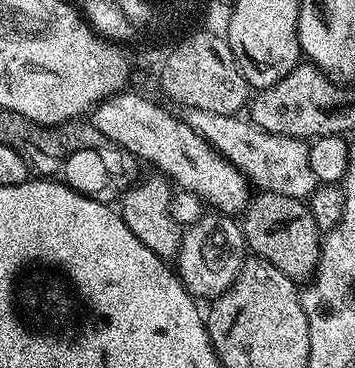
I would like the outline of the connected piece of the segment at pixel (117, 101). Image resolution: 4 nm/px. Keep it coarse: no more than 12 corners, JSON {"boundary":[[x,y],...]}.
{"boundary":[[124,90],[89,123],[216,213],[242,213],[241,170],[170,107]]}

